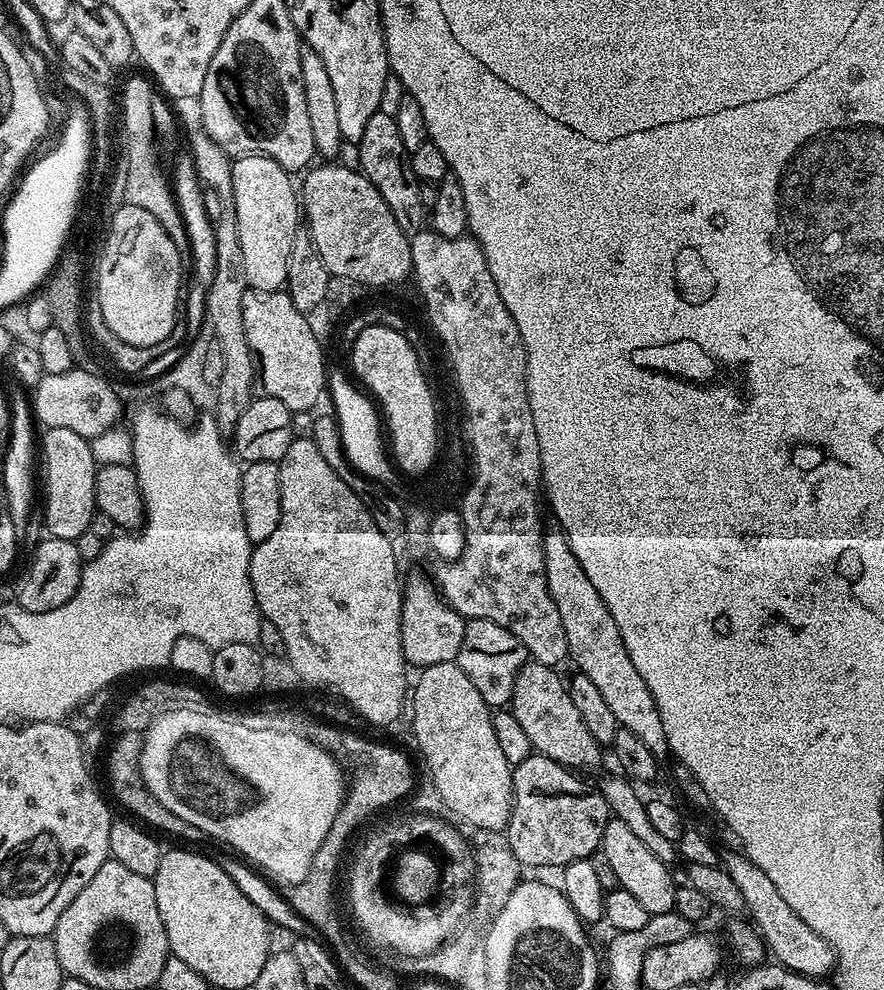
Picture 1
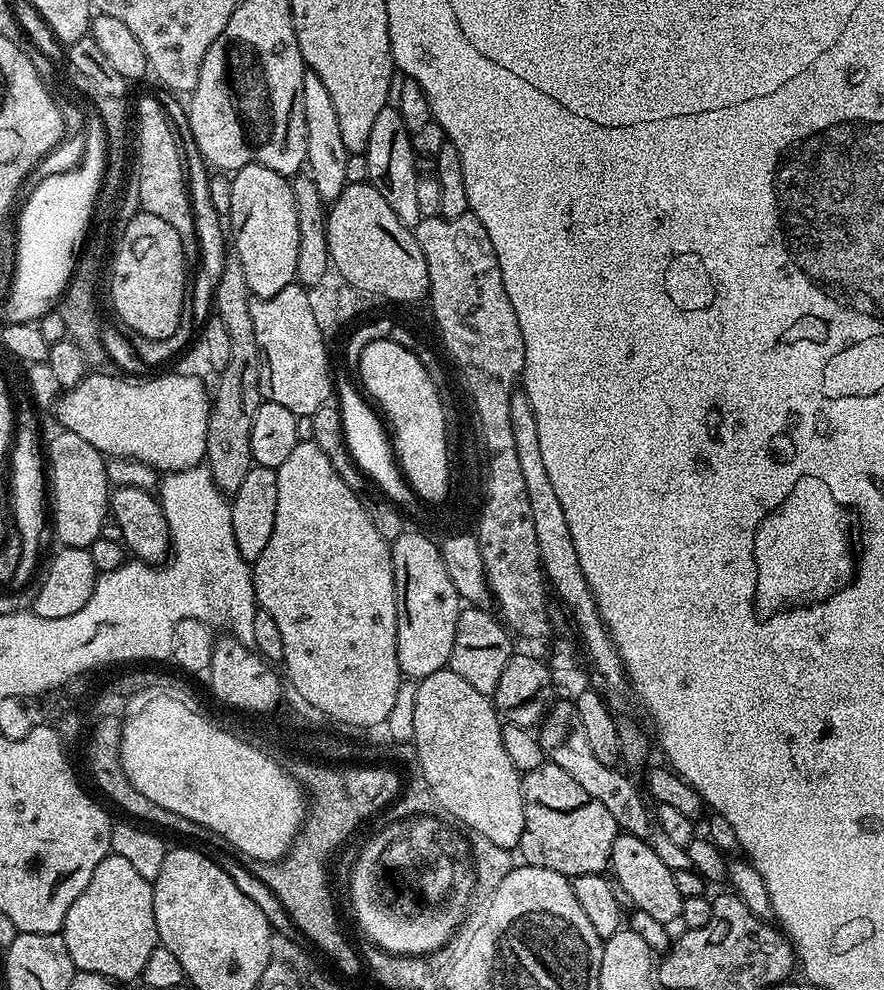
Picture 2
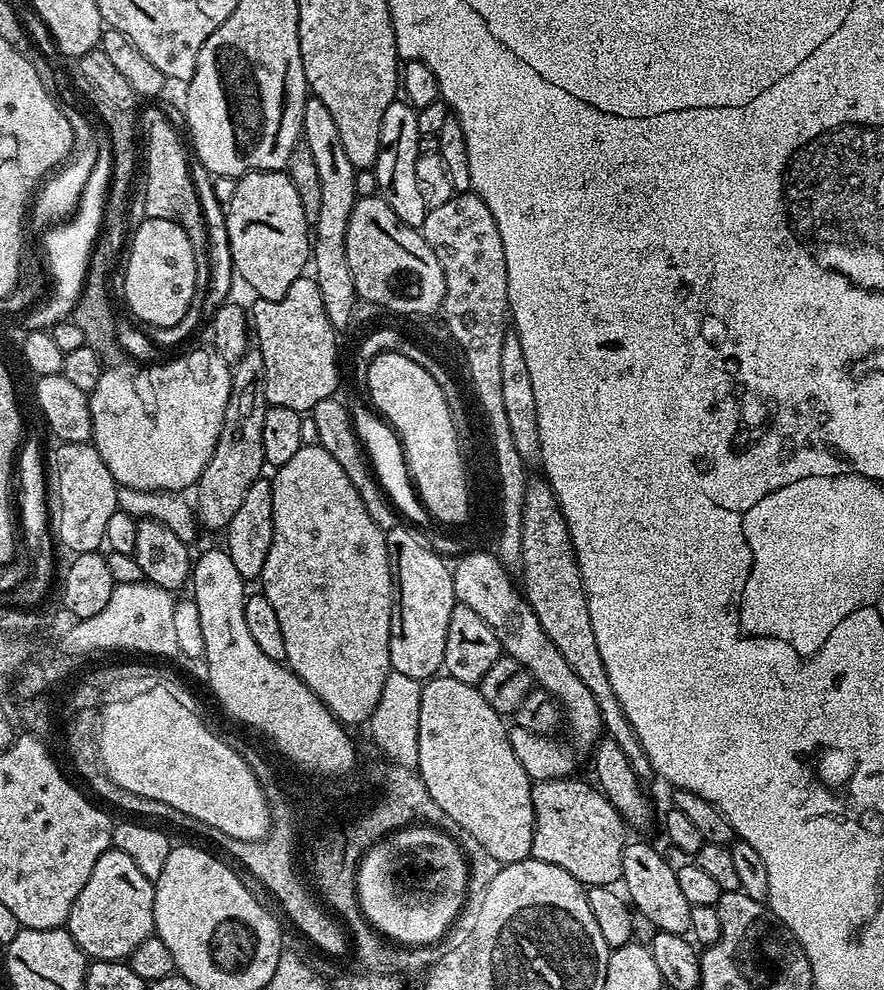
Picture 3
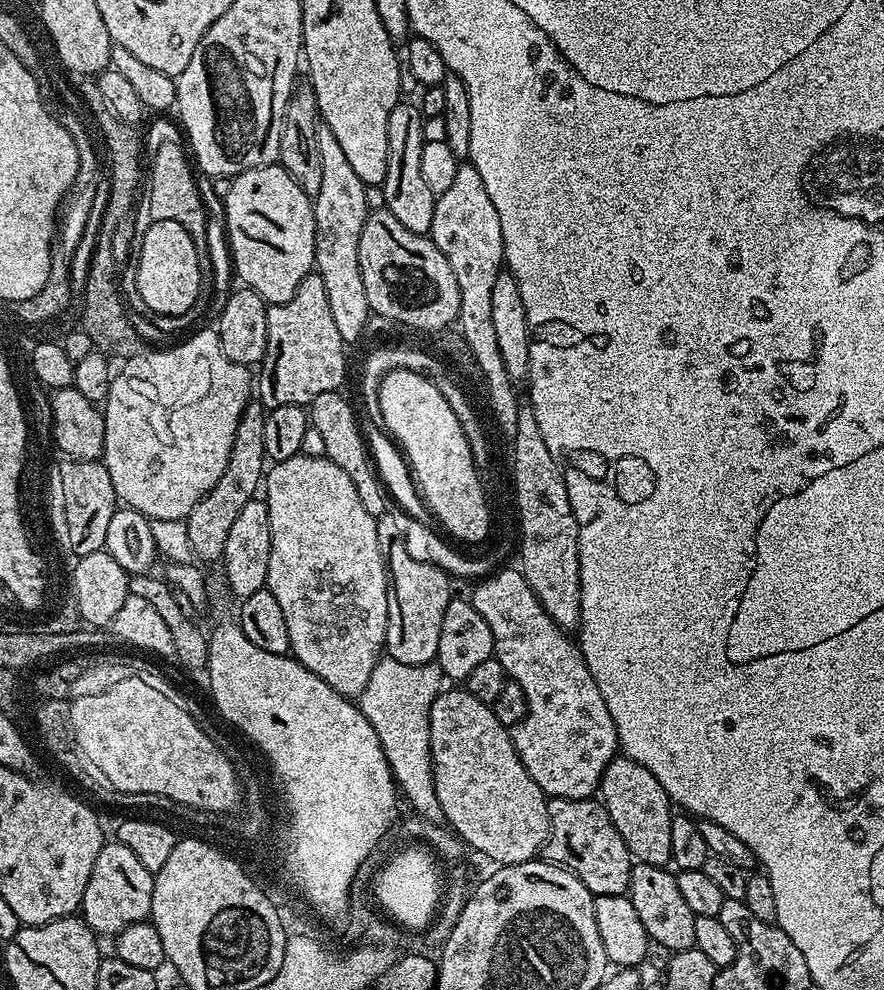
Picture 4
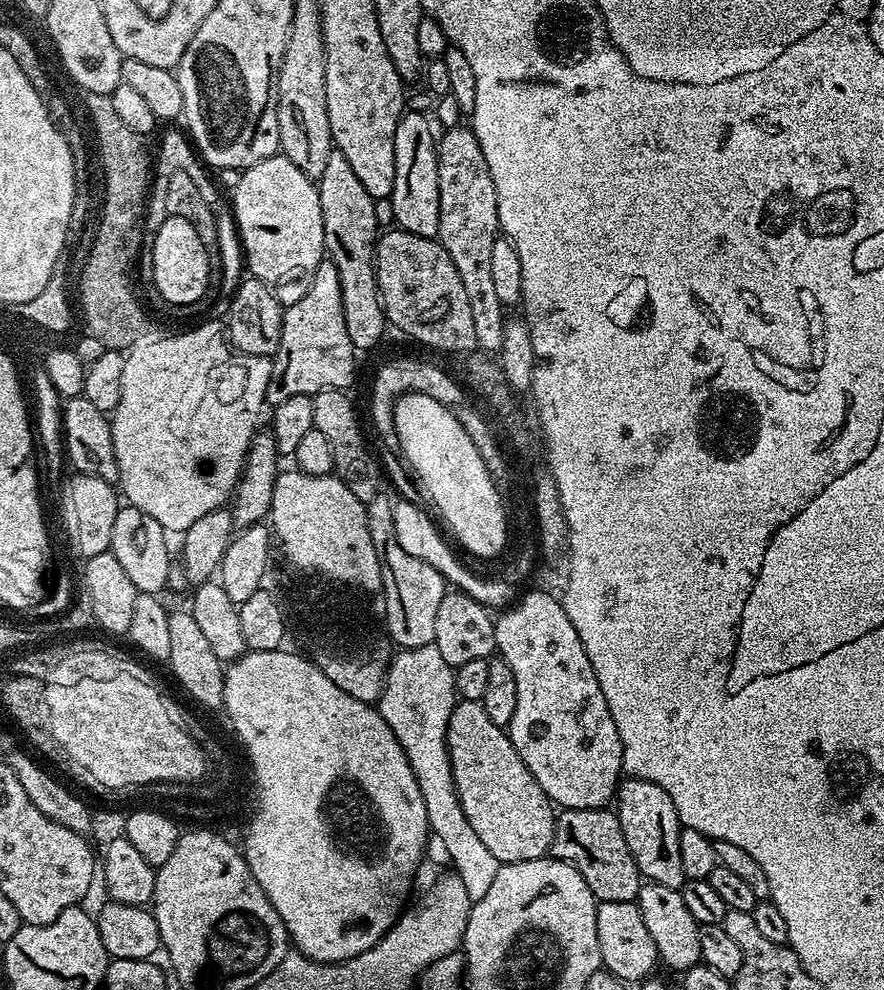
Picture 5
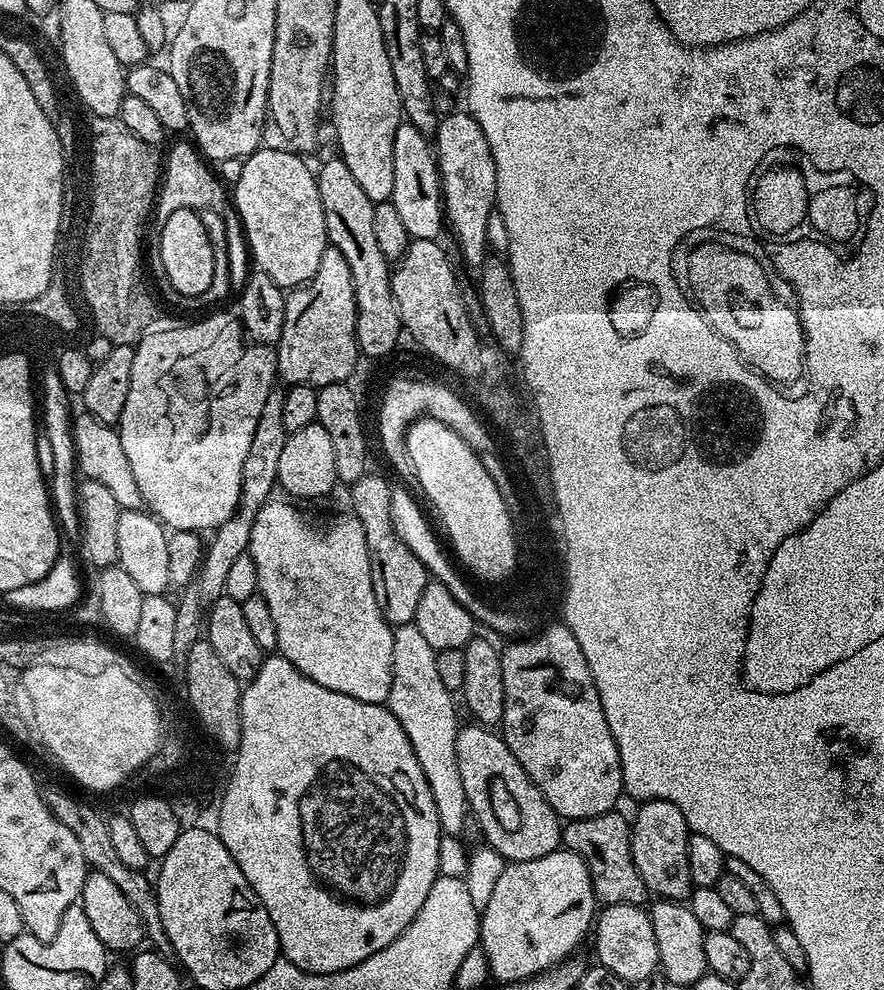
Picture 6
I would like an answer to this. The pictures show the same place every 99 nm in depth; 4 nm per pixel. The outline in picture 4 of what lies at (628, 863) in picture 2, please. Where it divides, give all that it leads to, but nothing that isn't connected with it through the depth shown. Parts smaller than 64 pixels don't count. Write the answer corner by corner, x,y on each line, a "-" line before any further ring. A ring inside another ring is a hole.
633,863
630,886
626,895
634,902
634,910
638,910
638,918
642,918
642,926
646,926
649,941
653,945
661,944
662,947
668,948
669,953
673,953
693,947
694,922
697,916
686,906
676,876
668,871
667,867

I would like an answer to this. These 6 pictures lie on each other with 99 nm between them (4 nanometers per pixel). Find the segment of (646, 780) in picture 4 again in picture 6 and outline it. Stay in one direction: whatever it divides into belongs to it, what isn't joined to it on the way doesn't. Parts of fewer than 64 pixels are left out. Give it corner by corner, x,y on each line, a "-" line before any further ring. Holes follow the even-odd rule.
659,798
643,801
630,820
632,829
632,857
642,882
646,882
649,893
662,900
687,901
694,885
690,878
690,862
686,859
688,849
688,823
682,818
682,810
674,802

